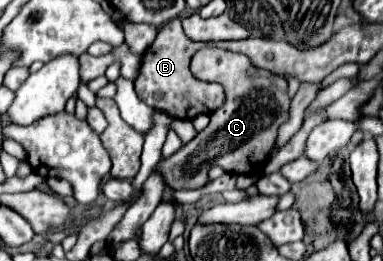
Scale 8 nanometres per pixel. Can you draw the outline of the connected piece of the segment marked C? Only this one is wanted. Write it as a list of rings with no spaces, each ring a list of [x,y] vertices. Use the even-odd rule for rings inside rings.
[[[222,48],[198,50],[192,58],[190,70],[196,78],[220,82],[226,90],[226,102],[222,108],[210,114],[210,124],[206,130],[198,132],[194,140],[158,164],[158,172],[162,172],[166,186],[170,190],[202,188],[208,184],[210,166],[220,164],[238,164],[238,174],[258,174],[274,148],[278,126],[288,118],[288,82],[268,70],[252,66],[244,54]]]

